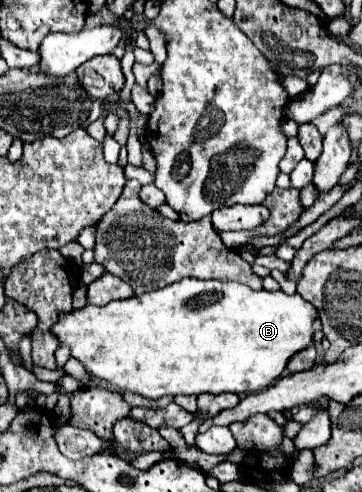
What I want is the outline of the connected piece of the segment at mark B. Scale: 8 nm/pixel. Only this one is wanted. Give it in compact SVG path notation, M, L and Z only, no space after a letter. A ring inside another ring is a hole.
M184 278L184 280L178 280L162 290L154 290L154 292L148 292L148 294L142 294L142 296L132 296L132 298L126 298L126 300L116 300L116 302L110 302L108 306L84 306L82 310L72 310L68 314L60 314L60 320L58 324L52 328L54 334L58 336L60 344L62 346L70 346L72 350L72 356L76 360L80 360L86 368L86 372L106 384L110 384L112 388L120 390L120 392L126 392L126 390L132 390L132 392L138 392L146 398L162 398L162 396L178 396L178 394L202 394L202 392L208 392L208 394L224 394L224 392L234 392L234 394L256 394L264 388L268 388L276 378L280 378L280 374L284 372L288 360L296 354L296 352L302 352L304 348L308 348L312 344L312 336L314 336L314 320L318 318L318 310L314 304L306 302L300 294L284 294L282 290L276 290L276 292L268 292L268 290L258 290L254 292L250 286L244 286L240 282L234 282L234 280L200 280L200 278Z

